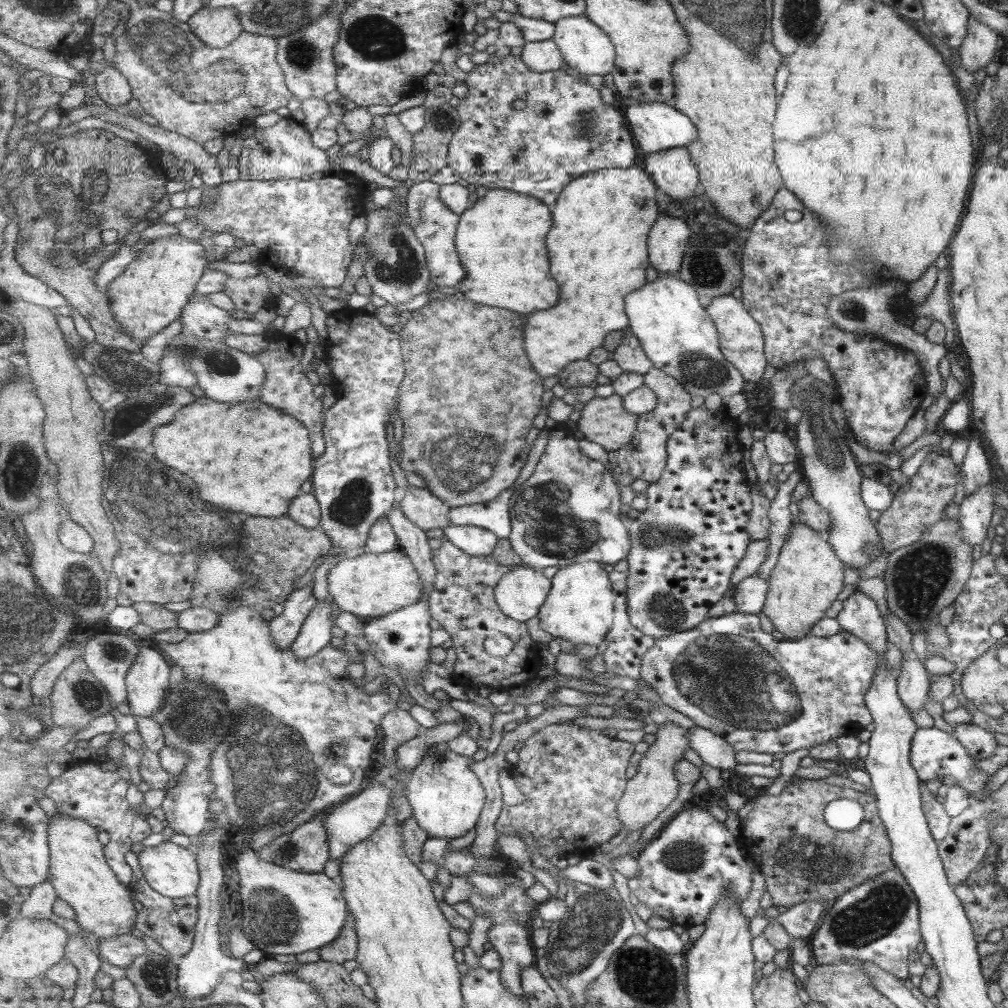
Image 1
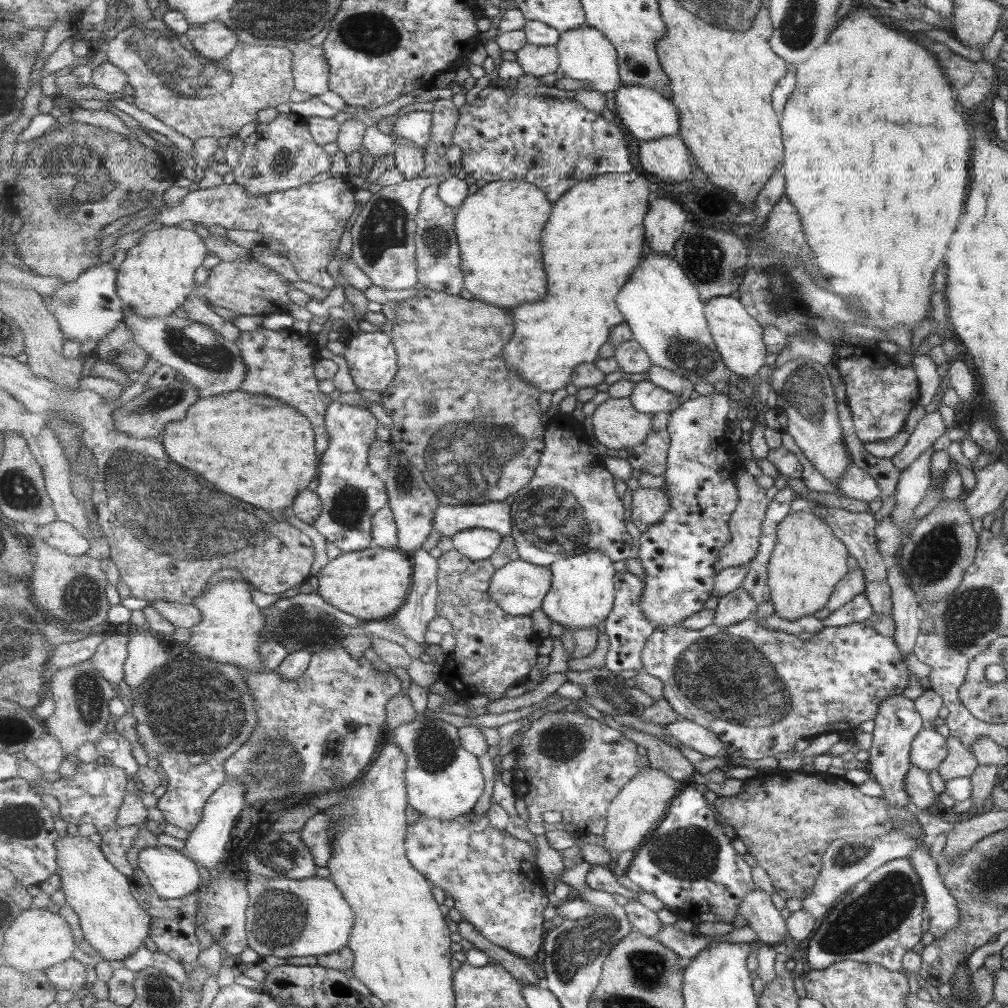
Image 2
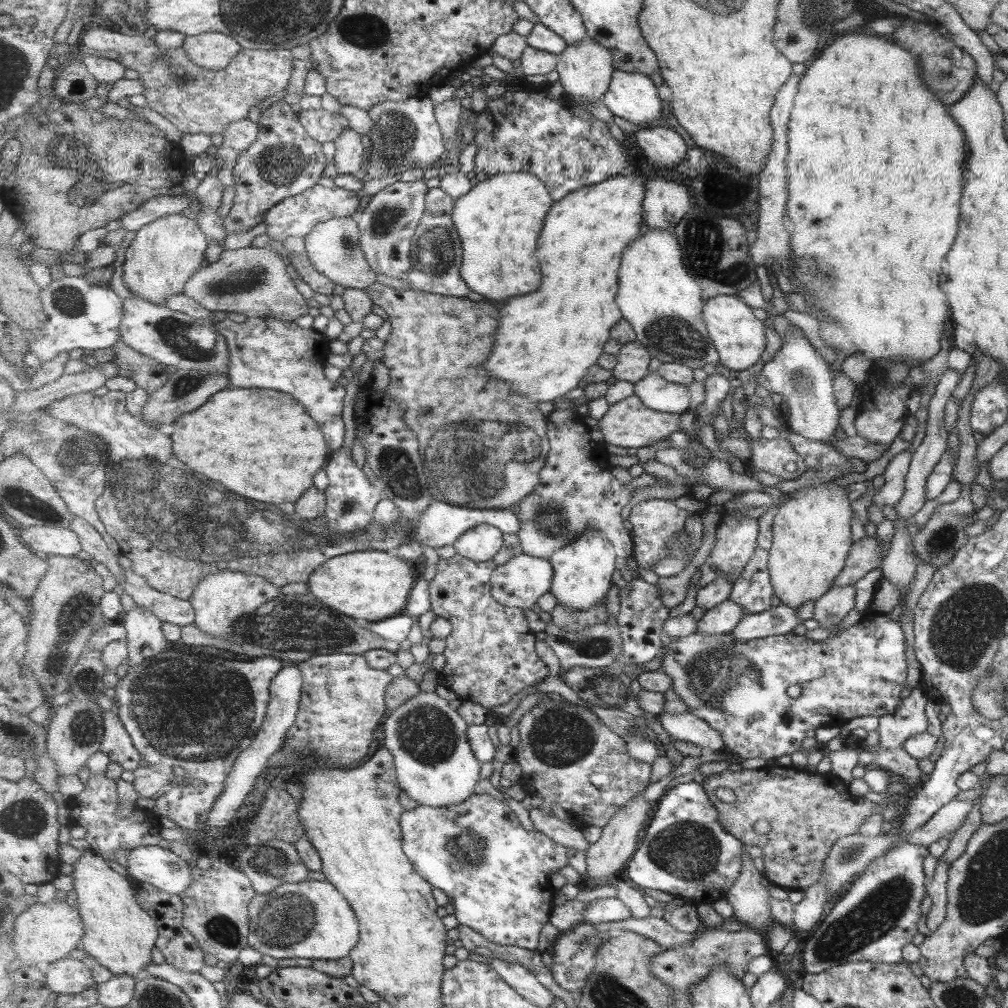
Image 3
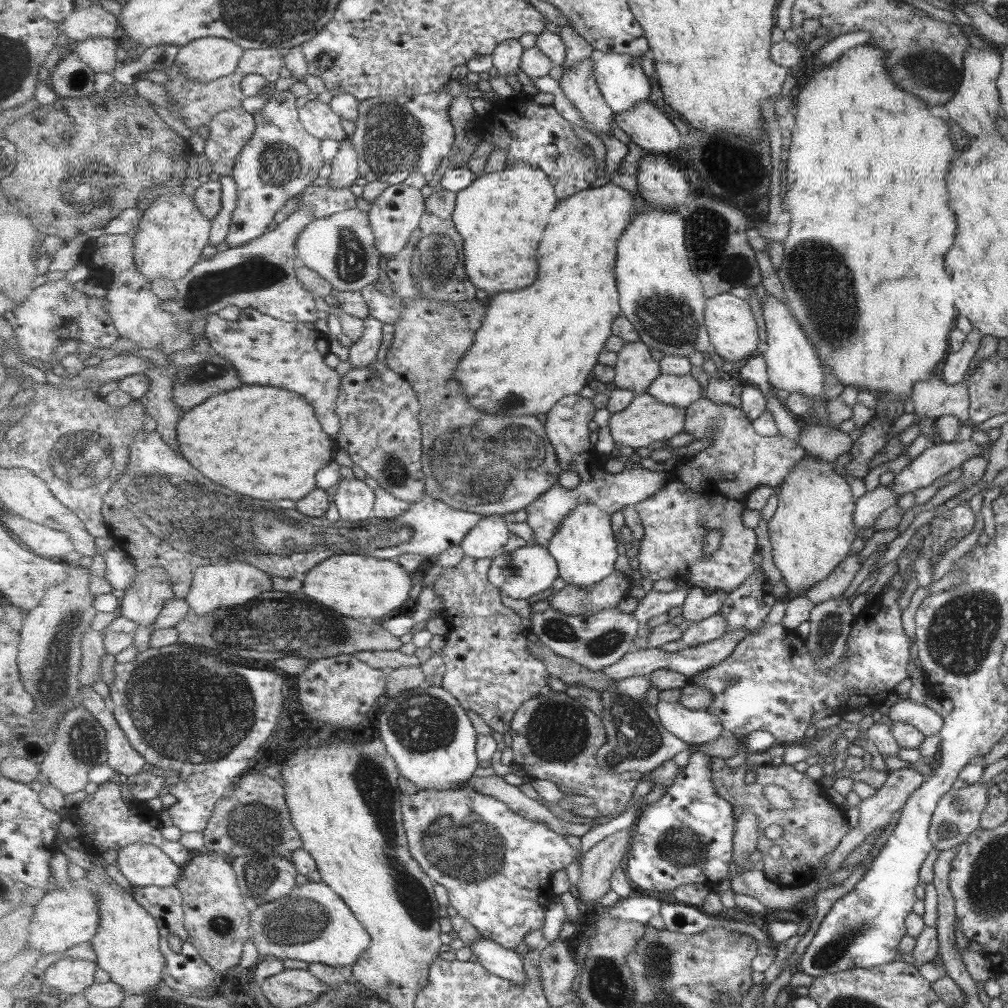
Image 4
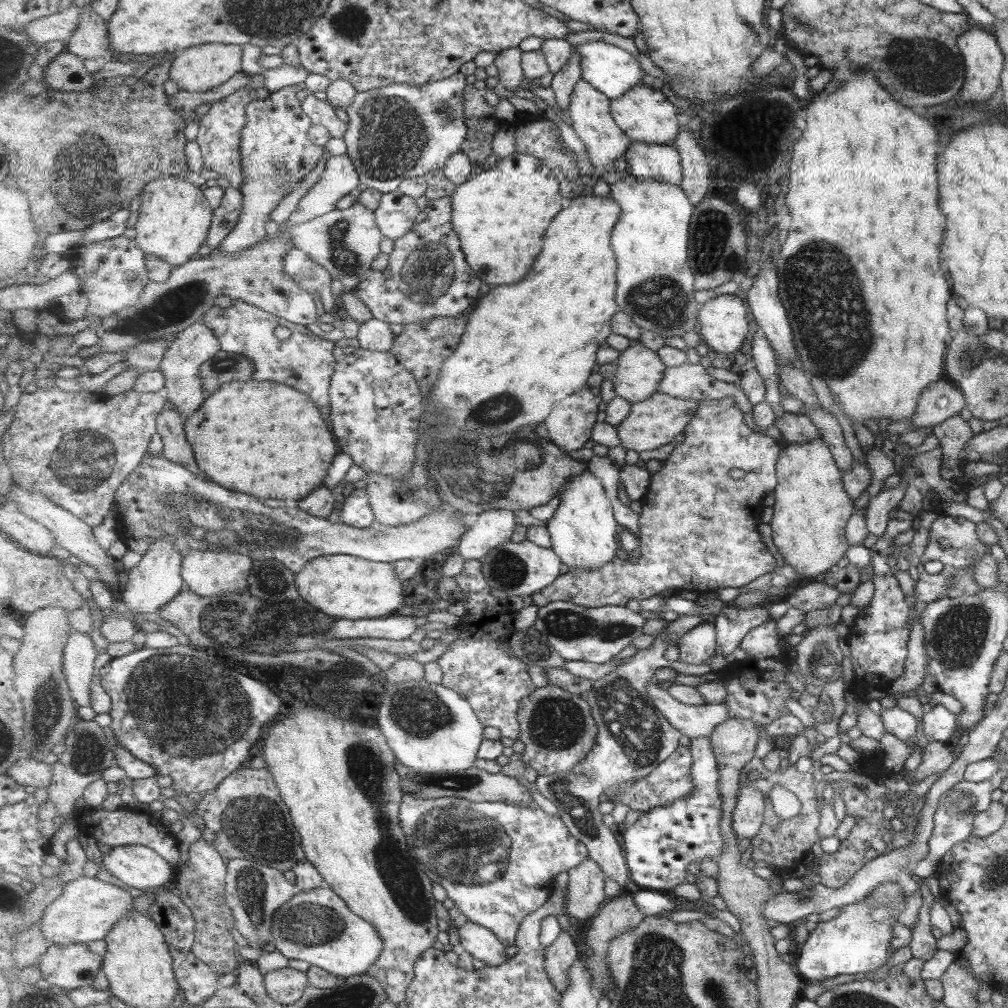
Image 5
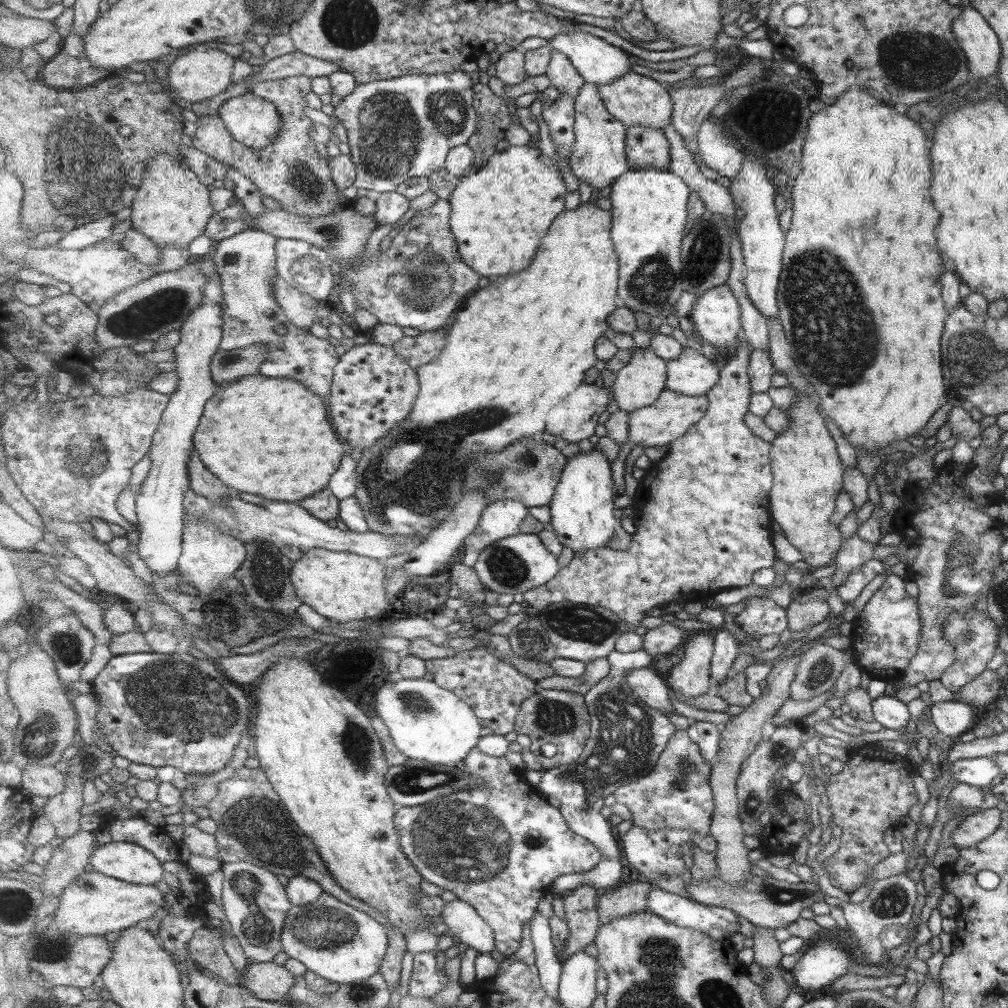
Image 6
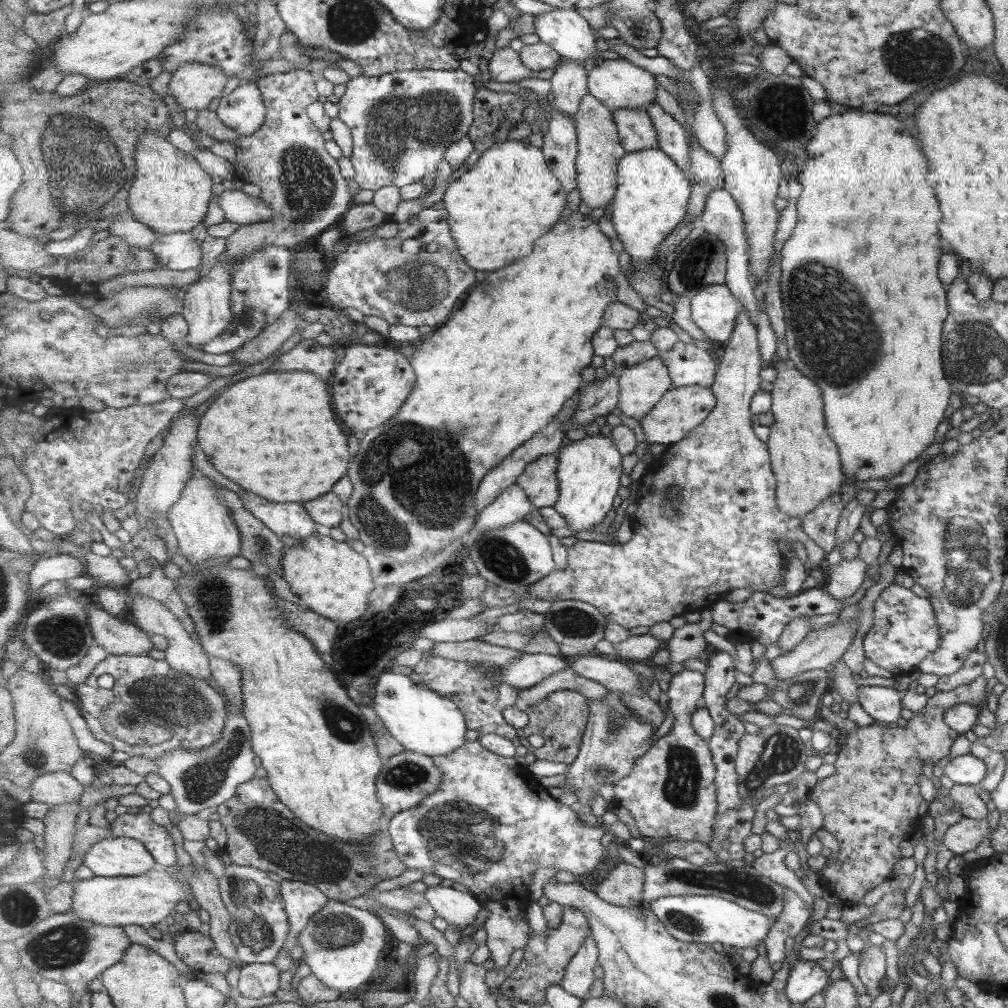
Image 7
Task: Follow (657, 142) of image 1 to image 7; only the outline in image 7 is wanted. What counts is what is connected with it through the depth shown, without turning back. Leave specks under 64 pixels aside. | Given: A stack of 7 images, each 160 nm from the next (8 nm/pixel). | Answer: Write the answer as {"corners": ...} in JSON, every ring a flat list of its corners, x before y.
{"corners":[[556,8,536,16,537,34,544,44,569,61,592,70,602,64,597,59,597,38,589,21,573,8]]}

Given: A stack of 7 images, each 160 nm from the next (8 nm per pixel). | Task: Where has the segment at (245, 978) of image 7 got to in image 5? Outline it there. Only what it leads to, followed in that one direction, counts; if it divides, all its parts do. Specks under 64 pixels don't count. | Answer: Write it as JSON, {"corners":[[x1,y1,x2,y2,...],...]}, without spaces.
{"corners":[[289,966,269,971,264,981,270,996,285,1006,299,1002,310,986,307,973]]}

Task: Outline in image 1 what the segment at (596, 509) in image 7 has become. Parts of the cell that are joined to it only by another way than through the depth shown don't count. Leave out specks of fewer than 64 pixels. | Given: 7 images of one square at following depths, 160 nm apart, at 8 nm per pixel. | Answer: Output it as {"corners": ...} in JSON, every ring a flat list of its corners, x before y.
{"corners":[[595,561,567,565,552,578,552,592,541,608,539,626,555,639,569,640,573,645,601,646,608,638,616,616,616,594,605,564]]}

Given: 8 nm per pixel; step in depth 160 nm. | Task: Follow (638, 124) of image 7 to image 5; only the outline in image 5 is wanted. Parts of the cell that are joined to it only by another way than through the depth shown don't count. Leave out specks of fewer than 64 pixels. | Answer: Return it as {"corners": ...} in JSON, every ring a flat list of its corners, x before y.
{"corners":[[633,141,625,158,627,172,641,181,659,181,679,186,683,183,682,156,673,145]]}

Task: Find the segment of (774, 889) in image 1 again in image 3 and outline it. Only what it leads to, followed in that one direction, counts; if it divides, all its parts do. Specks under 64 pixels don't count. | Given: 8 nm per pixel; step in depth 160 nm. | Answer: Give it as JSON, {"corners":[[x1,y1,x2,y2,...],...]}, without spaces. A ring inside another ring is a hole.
{"corners":[[766,765,760,769,741,769,740,771,726,770,721,773,709,774,704,777,703,785,713,806,719,811,720,823,733,836,736,836,744,845,758,846,762,849,764,862,764,876,776,886,785,890,803,890,813,886,820,878,823,860,829,852,834,840,842,836,853,835,863,824,863,821,875,813,876,803,857,802,850,794,845,794,845,800,837,794,835,786,827,782,825,774,803,774,803,769],[745,784,751,784,752,790,743,791],[717,788,730,788,736,795,733,803,721,802,717,798],[765,819,770,824,770,831,766,834,757,834,755,824,757,820]]}

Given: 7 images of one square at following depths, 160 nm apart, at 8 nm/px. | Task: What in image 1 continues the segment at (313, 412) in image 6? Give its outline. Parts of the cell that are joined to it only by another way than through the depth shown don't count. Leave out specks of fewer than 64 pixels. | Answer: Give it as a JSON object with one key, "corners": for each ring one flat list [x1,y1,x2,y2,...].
{"corners":[[199,398,179,410,169,424,155,428,153,436,154,455,163,464,193,478,201,488,203,500,231,512,265,518,288,515,307,529,320,527,322,508,318,498,313,491,307,494,301,491,303,482,310,481,314,473,312,438,309,438,309,429,294,416,265,404,260,398,235,406]]}

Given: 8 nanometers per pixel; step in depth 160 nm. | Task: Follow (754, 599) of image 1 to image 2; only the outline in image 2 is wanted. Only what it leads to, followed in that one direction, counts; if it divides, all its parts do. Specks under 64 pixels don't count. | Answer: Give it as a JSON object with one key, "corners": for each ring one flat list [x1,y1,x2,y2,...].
{"corners":[[739,588,719,600,714,624,726,627,743,622,753,618,757,608,757,600,745,588]]}

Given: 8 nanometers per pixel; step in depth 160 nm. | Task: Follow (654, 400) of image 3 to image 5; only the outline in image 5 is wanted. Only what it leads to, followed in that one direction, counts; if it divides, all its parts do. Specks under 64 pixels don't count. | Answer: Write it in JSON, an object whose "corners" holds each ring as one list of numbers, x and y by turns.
{"corners":[[686,362,683,366,668,367,664,379,660,382,658,392,683,400,699,402,732,398,746,416,754,412,754,407,741,385,737,382,716,380,707,374,707,370,700,363]]}

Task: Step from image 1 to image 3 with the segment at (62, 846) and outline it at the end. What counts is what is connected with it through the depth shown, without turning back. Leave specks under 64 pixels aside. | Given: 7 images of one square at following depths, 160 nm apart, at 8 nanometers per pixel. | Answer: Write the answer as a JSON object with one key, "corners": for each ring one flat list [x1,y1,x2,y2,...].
{"corners":[[89,848,73,864,75,905,85,923,81,946,114,975,133,975,151,962,159,925,136,899,134,881,115,872,107,862]]}

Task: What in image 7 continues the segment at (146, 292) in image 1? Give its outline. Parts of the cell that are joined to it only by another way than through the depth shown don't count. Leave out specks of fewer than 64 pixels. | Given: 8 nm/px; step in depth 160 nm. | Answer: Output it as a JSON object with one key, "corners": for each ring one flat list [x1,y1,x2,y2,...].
{"corners":[[151,133,141,137,135,160,138,175,129,198,129,212,135,219,150,226,156,234,192,232,204,222,214,198,213,180,194,156,173,146,164,136]]}

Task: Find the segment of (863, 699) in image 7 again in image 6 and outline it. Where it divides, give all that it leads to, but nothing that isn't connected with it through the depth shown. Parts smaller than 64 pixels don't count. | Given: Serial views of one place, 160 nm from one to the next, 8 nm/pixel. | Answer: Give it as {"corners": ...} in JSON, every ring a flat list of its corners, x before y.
{"corners":[[880,695,872,700,872,715,875,722,888,730,904,731,910,714,907,705,895,697]]}

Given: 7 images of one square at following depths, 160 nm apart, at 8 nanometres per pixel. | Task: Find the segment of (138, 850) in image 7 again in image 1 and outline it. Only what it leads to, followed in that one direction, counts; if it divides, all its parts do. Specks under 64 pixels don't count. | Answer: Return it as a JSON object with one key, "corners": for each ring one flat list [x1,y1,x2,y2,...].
{"corners":[[167,840,156,847,144,847,138,855,145,878,159,894,174,899,197,894,200,887,200,864,196,853,189,848]]}

